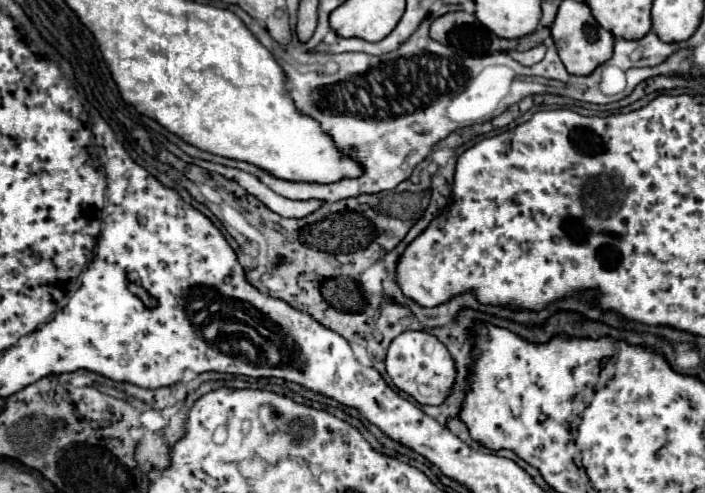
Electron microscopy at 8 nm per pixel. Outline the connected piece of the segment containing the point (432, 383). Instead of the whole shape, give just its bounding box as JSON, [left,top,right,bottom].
[386,332,456,406]

